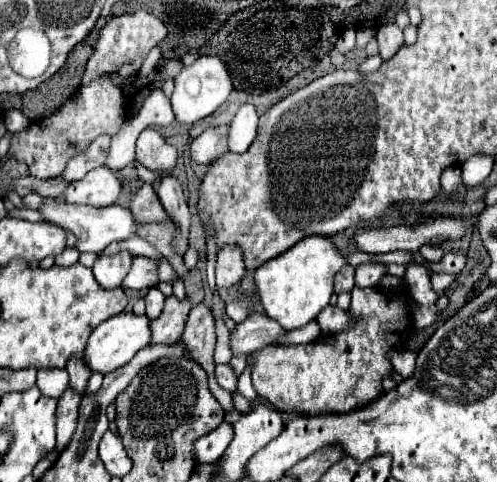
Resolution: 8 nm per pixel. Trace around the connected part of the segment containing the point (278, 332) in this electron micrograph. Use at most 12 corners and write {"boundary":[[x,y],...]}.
{"boundary":[[250,313],[232,333],[234,355],[280,345],[288,331]]}

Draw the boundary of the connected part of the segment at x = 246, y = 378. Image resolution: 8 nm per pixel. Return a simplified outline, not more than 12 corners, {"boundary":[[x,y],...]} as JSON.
{"boundary":[[248,369],[240,375],[236,391],[248,401],[258,397]]}

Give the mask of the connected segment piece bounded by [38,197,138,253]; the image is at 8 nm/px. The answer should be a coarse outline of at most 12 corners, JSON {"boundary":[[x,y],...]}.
{"boundary":[[46,197],[38,211],[100,253],[138,233],[128,207]]}

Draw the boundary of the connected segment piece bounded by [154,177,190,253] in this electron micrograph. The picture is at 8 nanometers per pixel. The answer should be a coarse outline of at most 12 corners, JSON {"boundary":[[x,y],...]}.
{"boundary":[[174,177],[154,185],[166,213],[180,229],[178,253],[188,249],[190,211]]}

